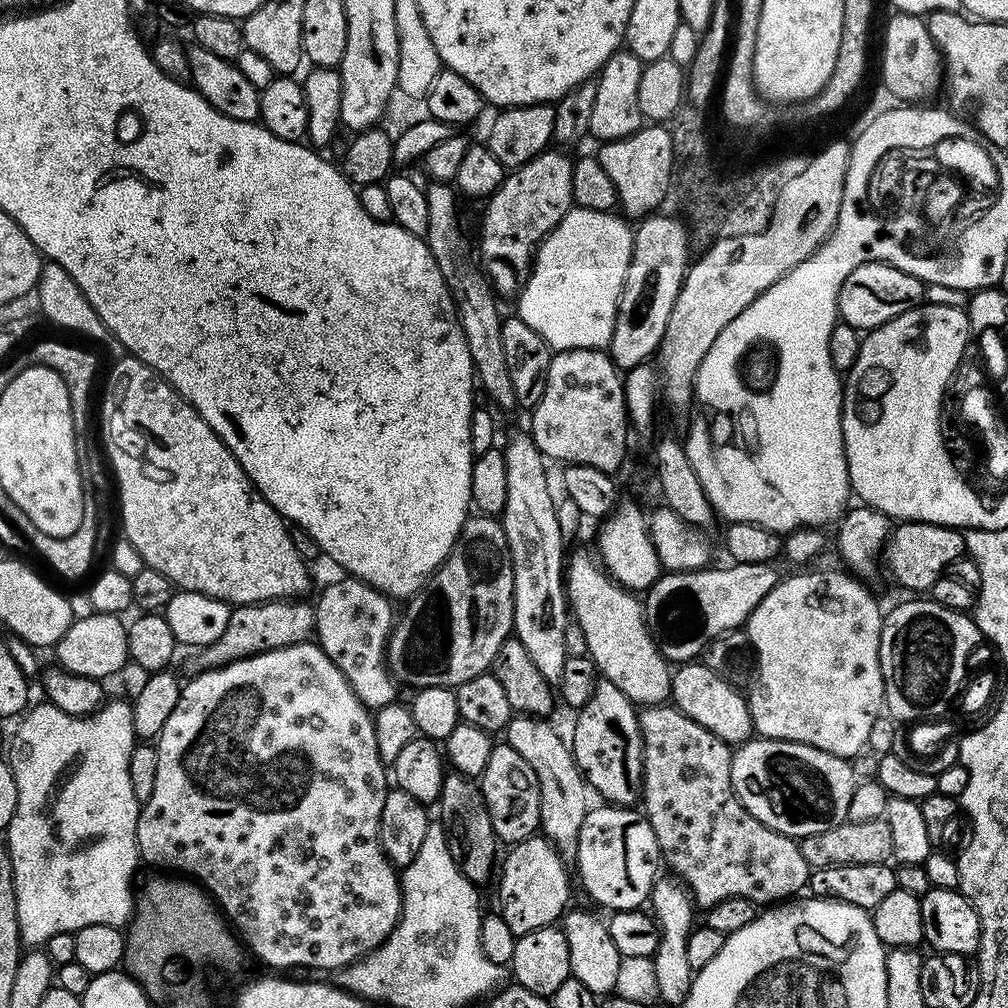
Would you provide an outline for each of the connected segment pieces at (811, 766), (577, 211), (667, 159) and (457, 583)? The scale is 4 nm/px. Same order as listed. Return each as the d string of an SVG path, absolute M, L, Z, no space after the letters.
M752 738L747 742L739 745L732 754L732 769L730 770L730 778L732 779L732 790L735 799L742 802L742 806L746 806L746 810L750 810L750 814L754 814L754 818L758 818L758 822L762 822L766 826L770 826L774 830L778 830L782 834L793 838L803 838L808 835L821 834L823 831L830 830L839 824L848 820L848 811L850 810L850 798L854 794L858 780L852 777L852 768L847 759L843 756L835 756L826 750L818 750L809 744L799 744L793 740L770 740L767 738Z
M573 206L564 220L543 240L534 253L532 273L518 294L518 315L554 350L569 348L607 349L612 343L620 295L632 261L633 229L629 221L615 211L599 212Z
M649 123L626 138L603 141L599 145L600 152L595 153L602 170L606 170L606 174L610 174L610 182L614 182L616 198L619 207L624 207L622 212L625 217L643 218L655 213L659 209L656 207L665 203L669 189L673 186L672 163L677 163L678 157L673 133L664 128L663 123Z
M483 514L469 515L460 531L460 539L457 540L456 545L452 548L451 554L441 562L440 567L432 573L424 587L407 601L406 607L408 607L408 609L405 610L404 617L402 617L401 620L399 617L399 619L395 621L392 635L388 638L388 651L386 653L388 671L392 673L393 677L395 677L401 685L409 684L412 690L422 688L455 689L457 684L470 682L470 678L489 671L494 662L494 658L498 654L498 650L504 644L505 640L509 639L514 632L512 627L512 619L514 618L514 570L512 569L512 559L510 558L510 550L506 542L503 523L494 516L485 516Z

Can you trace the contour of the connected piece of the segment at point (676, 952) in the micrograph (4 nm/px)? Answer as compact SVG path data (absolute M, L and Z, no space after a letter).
M659 877L654 883L650 897L650 906L652 904L653 908L651 908L651 911L661 934L659 946L652 959L656 971L655 995L659 999L664 999L668 1004L680 1006L688 997L694 975L694 969L690 966L690 962L687 961L686 942L694 927L695 921L693 920L696 906L689 889L681 881L673 877L670 878Z

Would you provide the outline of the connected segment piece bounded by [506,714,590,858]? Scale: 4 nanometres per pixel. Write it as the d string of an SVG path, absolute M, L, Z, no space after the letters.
M513 715L506 729L506 742L519 756L526 758L526 763L533 768L540 787L540 826L539 831L552 841L560 855L572 858L576 855L579 842L579 831L585 821L590 803L590 789L588 781L580 773L572 757L569 741L564 740L548 725L547 719L539 716Z

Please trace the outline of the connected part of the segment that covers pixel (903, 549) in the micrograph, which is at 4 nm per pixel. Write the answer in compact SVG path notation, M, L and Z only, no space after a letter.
M905 520L897 523L891 529L891 535L883 546L882 564L888 567L888 572L904 588L909 588L909 593L924 594L934 586L934 582L956 560L965 555L964 532L959 528L945 528L942 524L930 522L918 522L917 520Z

